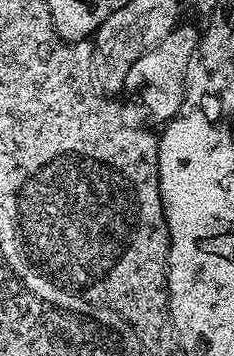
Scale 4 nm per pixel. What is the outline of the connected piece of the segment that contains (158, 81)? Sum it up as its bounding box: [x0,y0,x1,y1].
[125,24,202,124]

